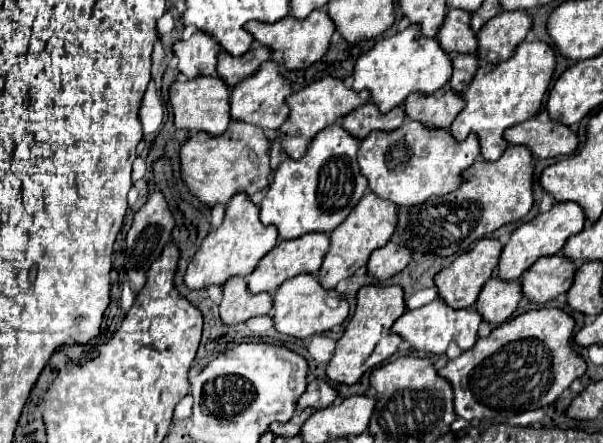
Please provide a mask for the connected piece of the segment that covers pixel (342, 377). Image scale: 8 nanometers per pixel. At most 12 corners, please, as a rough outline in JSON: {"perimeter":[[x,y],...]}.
{"perimeter":[[365,286],[335,354],[333,382],[355,384],[401,344],[401,286]]}

